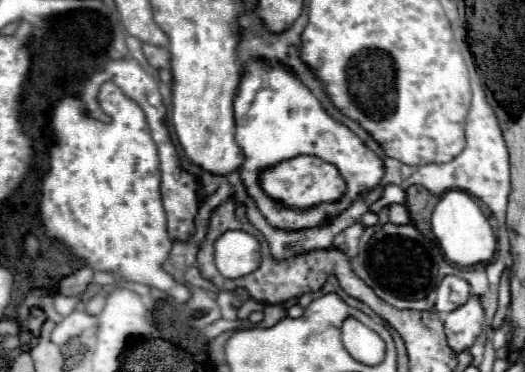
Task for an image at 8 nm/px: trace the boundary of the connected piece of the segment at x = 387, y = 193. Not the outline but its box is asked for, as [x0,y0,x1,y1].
[371,183,405,213]

